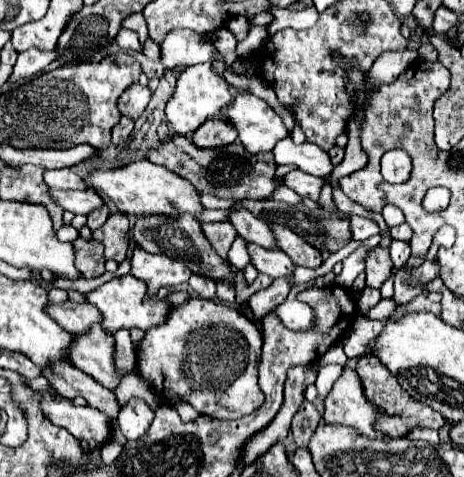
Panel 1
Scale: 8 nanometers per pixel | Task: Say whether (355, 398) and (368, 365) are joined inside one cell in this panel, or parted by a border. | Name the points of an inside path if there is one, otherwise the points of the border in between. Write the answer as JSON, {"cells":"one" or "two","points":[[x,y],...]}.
{"cells":"two","points":[[356,371],[363,384],[366,398],[390,415],[390,418],[378,420],[376,428],[394,438]]}

